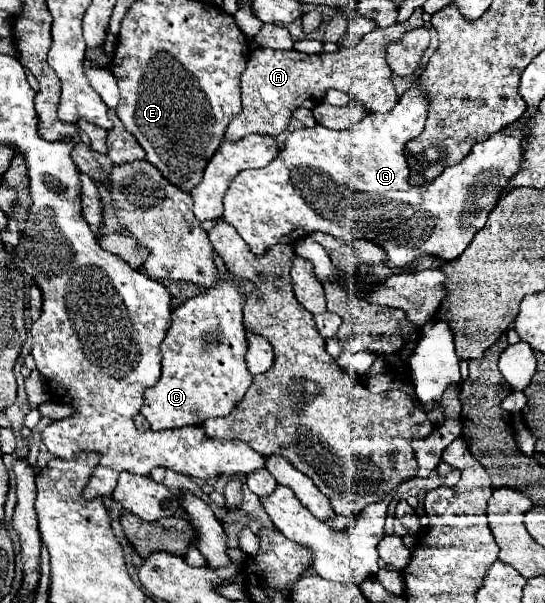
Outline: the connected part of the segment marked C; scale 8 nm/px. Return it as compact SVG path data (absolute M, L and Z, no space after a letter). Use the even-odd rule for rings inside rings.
M225 269L217 273L217 283L213 287L187 299L171 313L173 321L167 331L167 337L161 343L163 373L153 387L145 389L143 405L141 405L141 415L149 421L153 431L203 425L203 421L209 417L229 415L231 409L243 399L243 395L247 393L253 381L245 365L247 333L243 325L243 303L247 295L251 295L253 291L255 291L255 283L243 281L241 277L235 277L229 269Z

